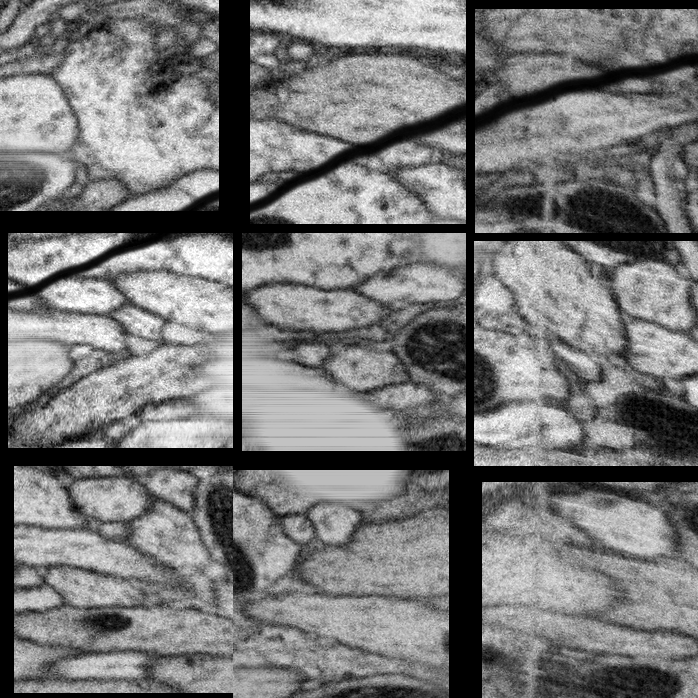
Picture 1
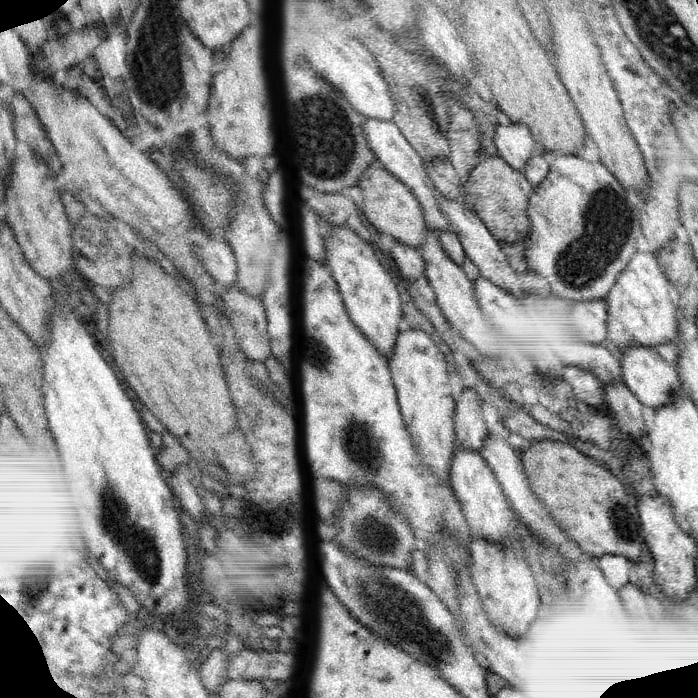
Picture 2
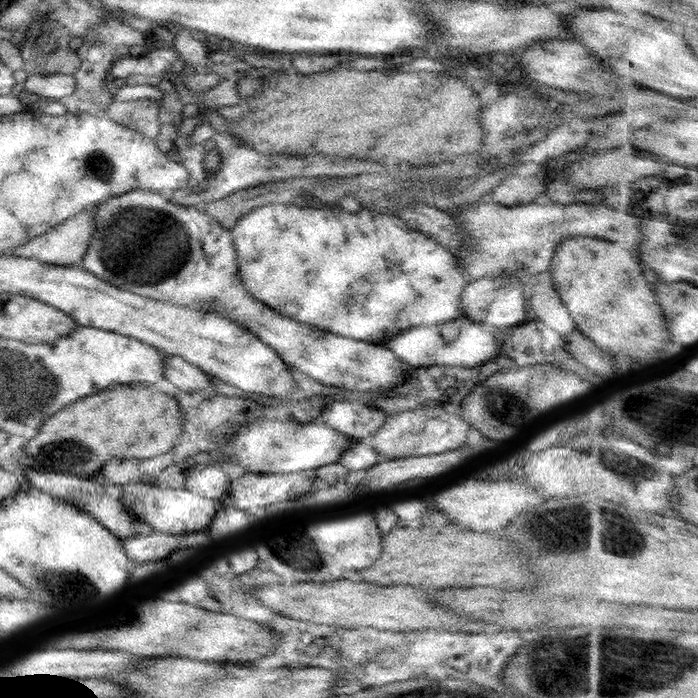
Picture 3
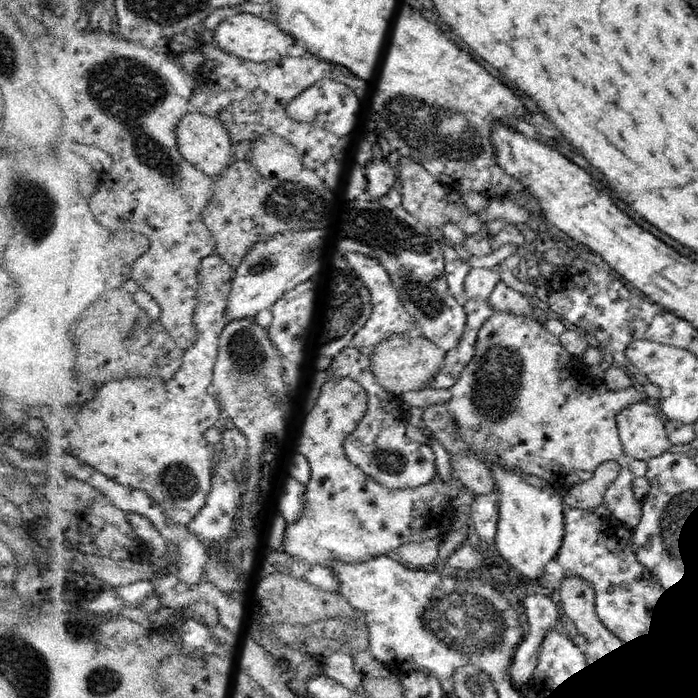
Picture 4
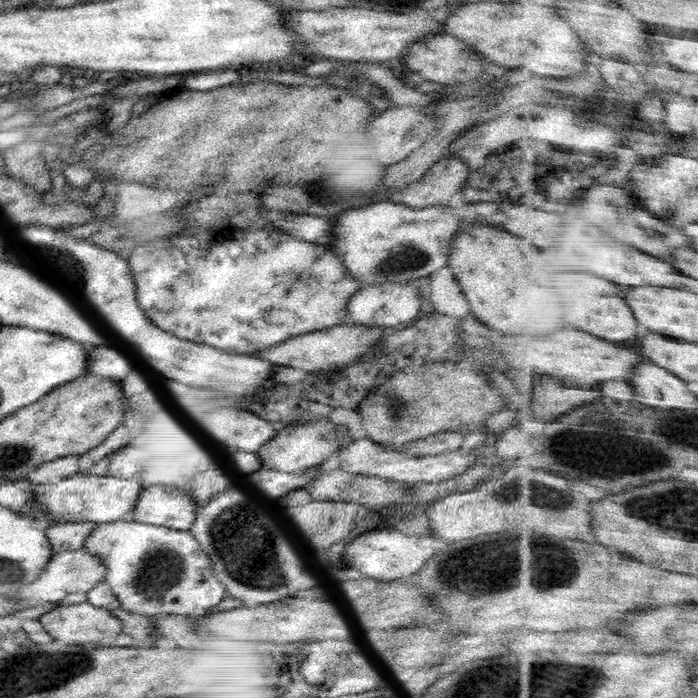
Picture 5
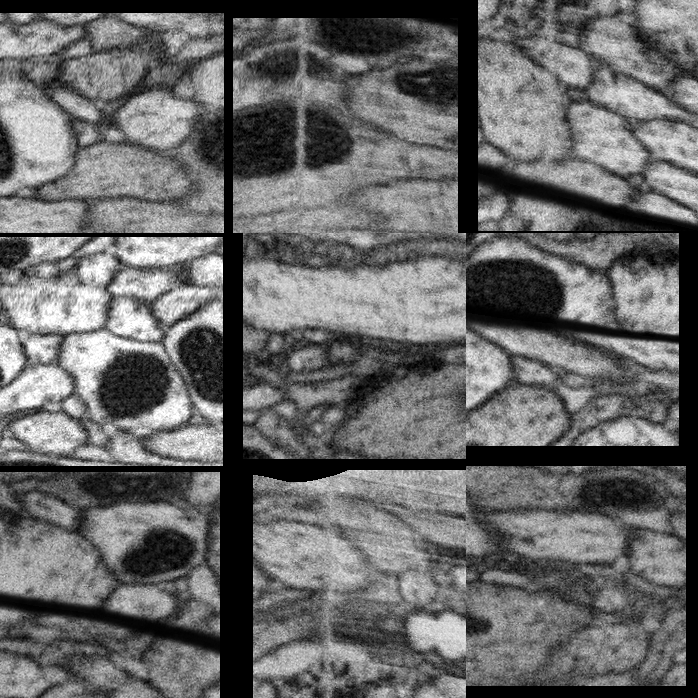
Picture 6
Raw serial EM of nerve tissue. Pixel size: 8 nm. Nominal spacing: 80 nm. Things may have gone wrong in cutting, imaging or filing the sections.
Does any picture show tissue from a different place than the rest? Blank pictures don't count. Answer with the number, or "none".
4

